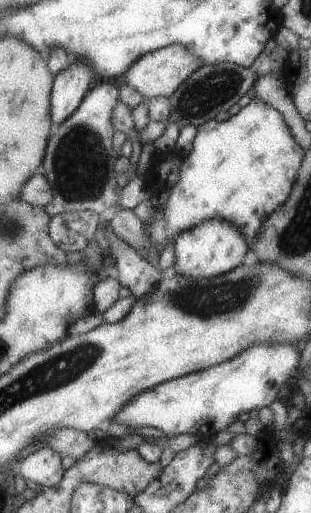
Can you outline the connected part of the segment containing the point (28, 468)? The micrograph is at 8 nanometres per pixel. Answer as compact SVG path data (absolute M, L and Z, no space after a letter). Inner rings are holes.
M51 447L39 449L17 465L17 473L37 486L58 485L64 475L62 456Z

